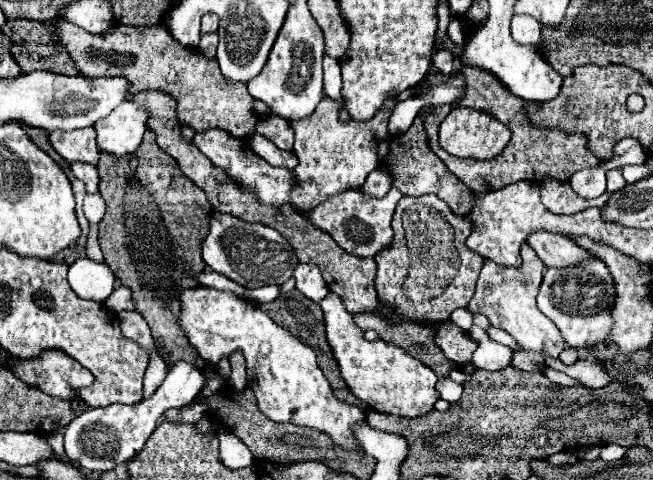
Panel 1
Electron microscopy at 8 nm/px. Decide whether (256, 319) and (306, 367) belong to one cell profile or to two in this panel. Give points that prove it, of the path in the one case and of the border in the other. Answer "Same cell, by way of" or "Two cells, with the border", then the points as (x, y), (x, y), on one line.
Same cell, by way of (284, 341)

